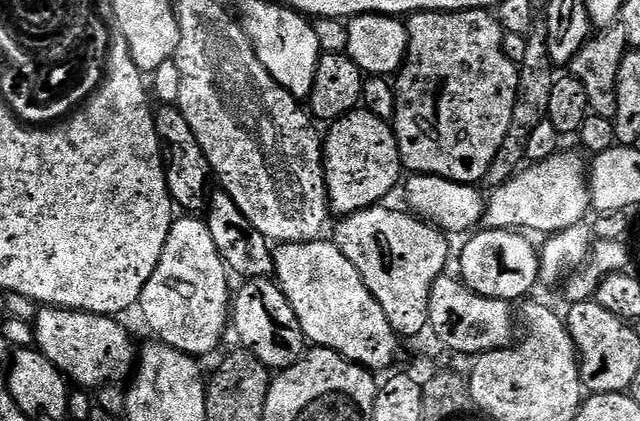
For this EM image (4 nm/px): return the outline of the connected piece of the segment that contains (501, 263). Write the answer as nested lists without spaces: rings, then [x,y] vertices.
[[[507,227],[502,229],[484,229],[475,235],[469,236],[468,242],[464,245],[464,250],[460,253],[460,273],[464,284],[469,285],[478,295],[483,297],[493,297],[499,301],[516,303],[519,297],[524,297],[540,280],[540,258],[538,249],[527,241],[525,234],[520,231],[513,231]]]

